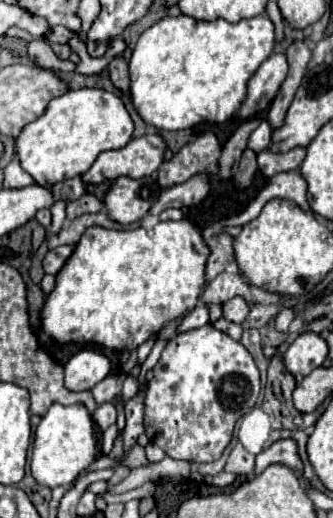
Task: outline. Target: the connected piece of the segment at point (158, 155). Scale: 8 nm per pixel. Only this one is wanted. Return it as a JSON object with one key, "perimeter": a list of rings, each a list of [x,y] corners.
{"perimeter":[[[149,133],[131,139],[123,149],[105,151],[97,157],[93,167],[83,175],[85,183],[101,183],[103,179],[117,179],[127,175],[131,179],[141,179],[159,169],[163,163],[167,141],[159,133]]]}

